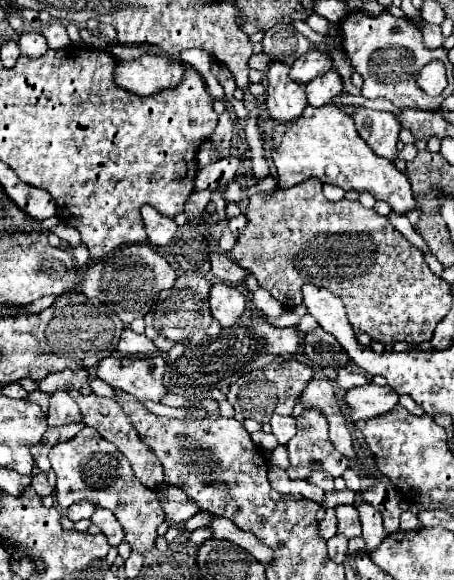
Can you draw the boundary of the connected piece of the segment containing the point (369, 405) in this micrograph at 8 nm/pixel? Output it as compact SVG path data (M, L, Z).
M373 382L351 388L345 394L345 404L349 408L349 416L353 422L377 418L393 410L399 402L399 394L389 386L377 386Z

